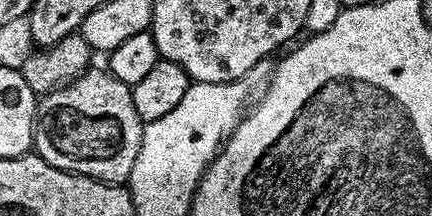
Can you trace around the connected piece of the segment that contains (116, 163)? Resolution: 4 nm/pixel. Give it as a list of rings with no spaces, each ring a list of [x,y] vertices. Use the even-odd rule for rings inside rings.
[[[90,67],[74,81],[60,85],[38,100],[33,149],[51,167],[121,185],[128,182],[131,167],[135,167],[144,130],[135,112],[131,86],[112,77],[104,68]]]

